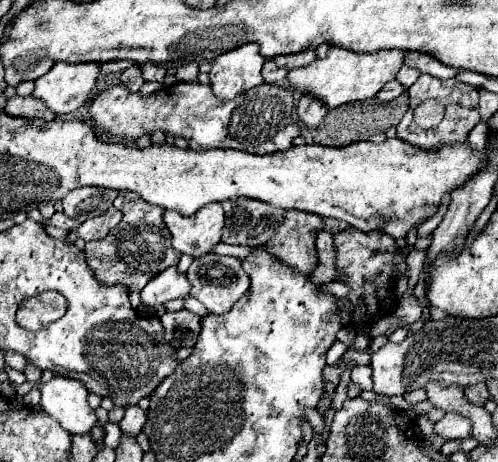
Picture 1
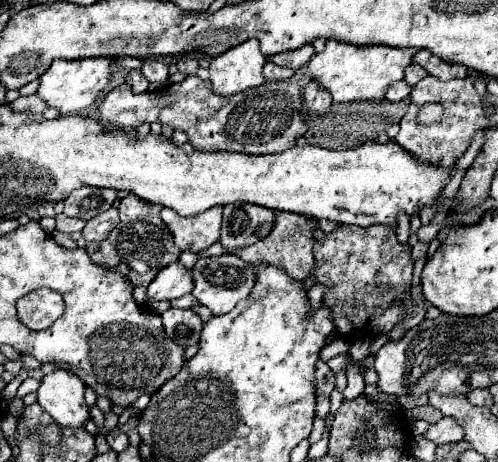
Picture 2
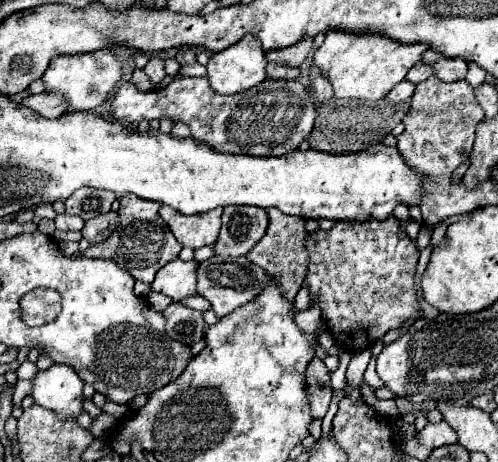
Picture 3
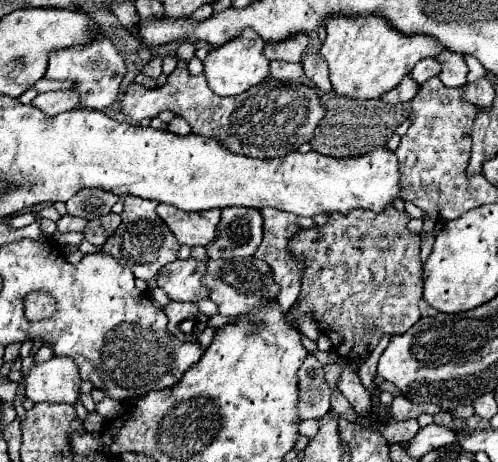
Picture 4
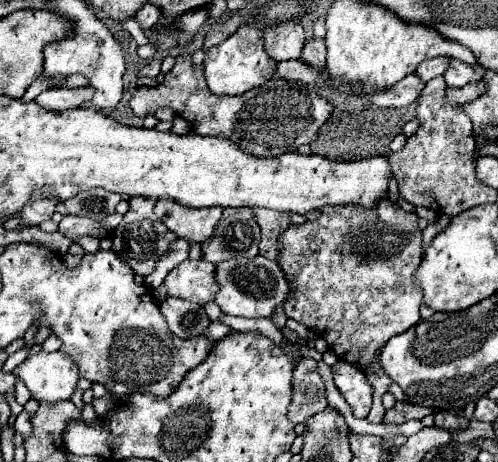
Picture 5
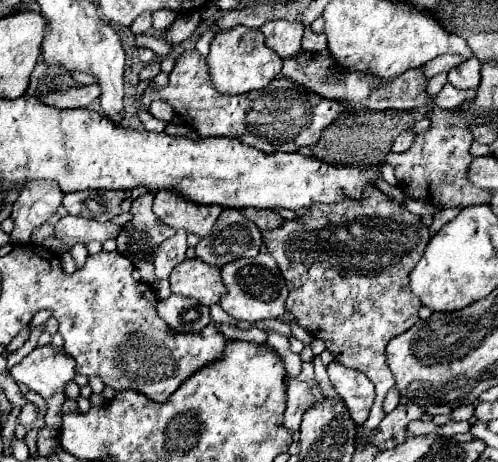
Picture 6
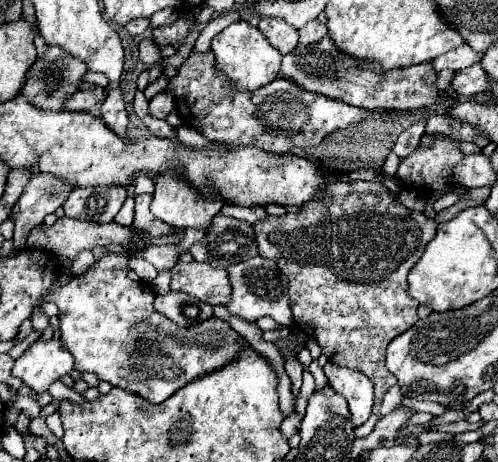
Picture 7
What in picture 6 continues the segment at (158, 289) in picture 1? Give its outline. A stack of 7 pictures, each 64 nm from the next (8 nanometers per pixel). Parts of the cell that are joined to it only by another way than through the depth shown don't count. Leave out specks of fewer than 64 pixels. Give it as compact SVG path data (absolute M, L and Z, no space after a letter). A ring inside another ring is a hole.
M188 258L172 270L170 290L172 294L194 298L204 306L216 304L220 296L226 292L220 280L220 268L206 264L198 258Z

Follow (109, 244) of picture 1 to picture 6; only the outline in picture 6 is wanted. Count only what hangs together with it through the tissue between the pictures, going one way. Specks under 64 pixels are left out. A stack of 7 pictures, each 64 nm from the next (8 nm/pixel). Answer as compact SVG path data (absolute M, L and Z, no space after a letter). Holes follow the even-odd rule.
M146 192L132 200L132 220L122 226L118 234L118 252L126 256L132 264L152 262L152 252L166 240L174 236L174 228L164 226L152 212L154 194Z

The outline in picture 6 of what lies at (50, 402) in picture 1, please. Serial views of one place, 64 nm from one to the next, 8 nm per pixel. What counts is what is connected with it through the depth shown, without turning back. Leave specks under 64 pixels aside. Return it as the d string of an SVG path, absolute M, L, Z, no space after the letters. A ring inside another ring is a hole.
M40 346L40 348L34 348L20 364L16 364L12 370L10 370L10 374L14 376L14 374L18 374L18 378L14 376L14 380L16 382L22 382L22 384L26 384L30 390L34 390L34 392L38 392L44 400L46 400L47 404L47 412L44 416L44 420L47 426L50 428L58 428L61 427L62 419L60 417L60 410L62 404L66 400L66 386L68 386L68 382L72 382L74 380L74 376L76 376L76 370L74 370L74 360L64 352L64 350L58 350L58 348L52 348L52 346Z

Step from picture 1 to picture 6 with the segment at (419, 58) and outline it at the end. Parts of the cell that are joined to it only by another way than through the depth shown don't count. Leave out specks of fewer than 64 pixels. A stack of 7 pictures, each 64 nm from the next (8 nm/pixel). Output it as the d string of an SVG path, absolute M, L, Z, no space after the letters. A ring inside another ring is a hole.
M476 58L462 62L458 68L452 68L448 72L448 82L460 90L476 90L480 84L480 62Z

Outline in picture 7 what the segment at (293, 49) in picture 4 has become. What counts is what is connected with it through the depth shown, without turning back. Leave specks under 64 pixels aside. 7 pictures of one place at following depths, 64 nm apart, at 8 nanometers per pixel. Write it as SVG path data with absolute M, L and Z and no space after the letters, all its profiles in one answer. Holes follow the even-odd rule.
M262 18L258 30L268 38L268 42L282 54L290 54L298 44L298 28L290 26L282 18Z

